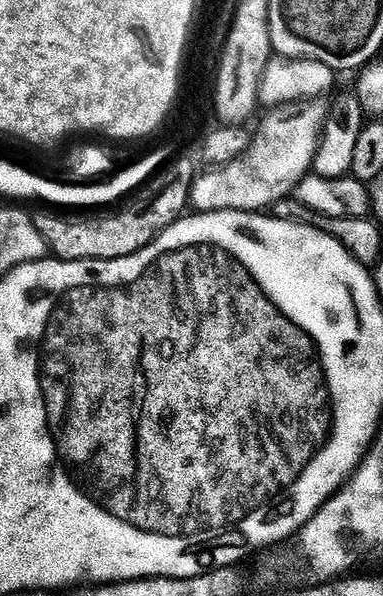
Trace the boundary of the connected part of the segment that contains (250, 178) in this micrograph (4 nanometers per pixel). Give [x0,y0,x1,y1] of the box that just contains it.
[190,101,328,213]

